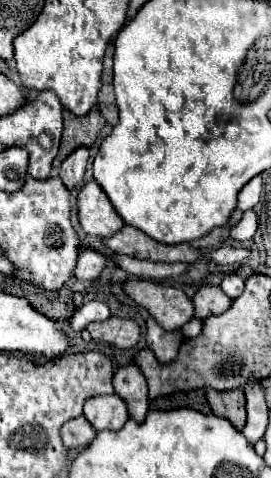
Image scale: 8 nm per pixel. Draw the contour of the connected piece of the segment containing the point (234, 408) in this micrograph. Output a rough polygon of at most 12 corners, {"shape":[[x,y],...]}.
{"shape":[[241,389],[215,391],[205,395],[215,415],[243,429],[245,395]]}

